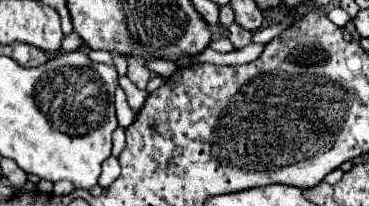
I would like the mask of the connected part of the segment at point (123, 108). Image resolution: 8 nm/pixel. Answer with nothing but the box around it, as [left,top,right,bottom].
[115,88,135,128]

